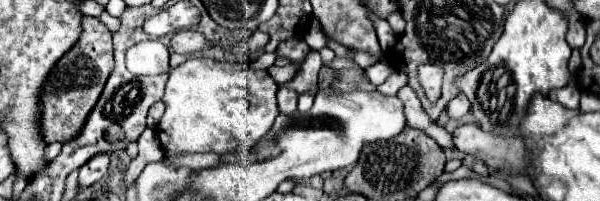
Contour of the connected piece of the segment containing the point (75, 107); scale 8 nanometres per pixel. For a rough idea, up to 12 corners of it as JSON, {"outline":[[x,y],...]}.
{"outline":[[82,20],[82,36],[42,90],[42,134],[80,132],[114,68],[112,32]]}

